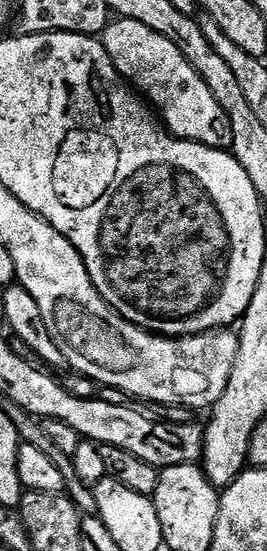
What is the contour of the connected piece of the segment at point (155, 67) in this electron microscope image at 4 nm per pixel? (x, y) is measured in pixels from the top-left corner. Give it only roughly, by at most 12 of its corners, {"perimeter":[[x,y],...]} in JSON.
{"perimeter":[[140,21],[100,40],[171,134],[231,148],[226,111],[176,45]]}

